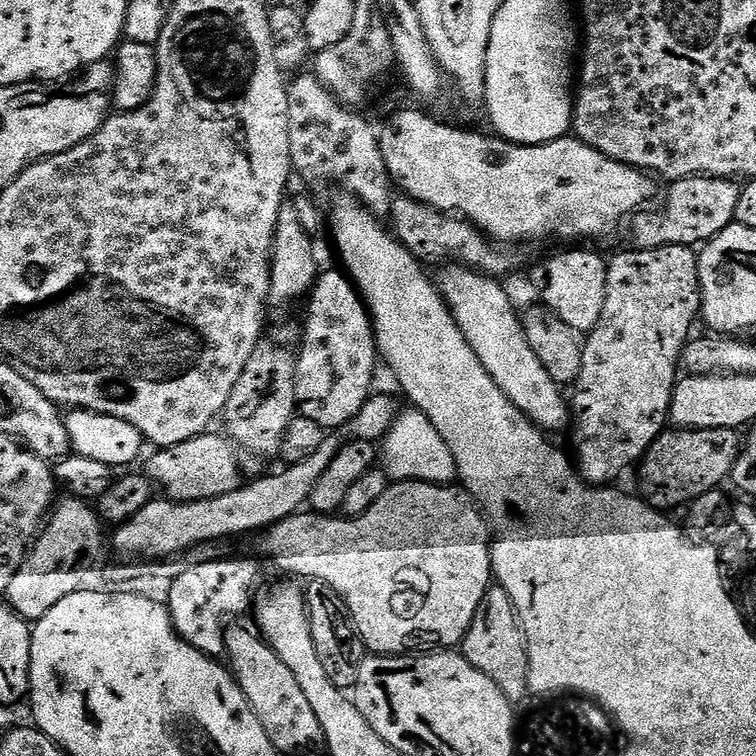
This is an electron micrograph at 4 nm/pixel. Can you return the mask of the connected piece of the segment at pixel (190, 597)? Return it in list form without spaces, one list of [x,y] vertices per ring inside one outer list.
[[[233,558],[207,562],[206,565],[194,566],[186,570],[168,587],[166,607],[172,616],[176,633],[190,646],[202,654],[213,658],[225,655],[224,632],[233,627],[239,616],[249,615],[254,604],[254,597],[265,583],[264,572],[256,560]]]

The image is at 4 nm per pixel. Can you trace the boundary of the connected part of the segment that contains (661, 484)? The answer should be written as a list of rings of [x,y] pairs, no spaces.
[[[678,428],[665,430],[639,461],[640,488],[643,499],[657,510],[687,506],[702,494],[715,492],[723,480],[732,475],[732,468],[742,451],[741,433],[734,428]]]

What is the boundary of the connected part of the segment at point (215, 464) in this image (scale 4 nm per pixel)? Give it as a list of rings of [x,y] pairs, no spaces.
[[[198,435],[172,448],[161,447],[153,451],[153,456],[148,460],[146,475],[159,491],[160,488],[164,491],[161,493],[167,499],[175,500],[177,504],[202,502],[210,498],[218,498],[222,494],[230,494],[235,488],[240,487],[241,457],[237,449],[232,441],[223,435],[220,435],[221,437],[210,435]]]

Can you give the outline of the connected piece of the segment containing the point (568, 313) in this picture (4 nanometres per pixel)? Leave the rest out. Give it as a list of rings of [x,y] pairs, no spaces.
[[[576,246],[573,252],[560,252],[544,260],[532,272],[532,284],[540,291],[539,299],[554,310],[566,326],[575,332],[587,334],[602,318],[602,306],[606,302],[606,274],[608,260],[596,252],[583,252]]]

